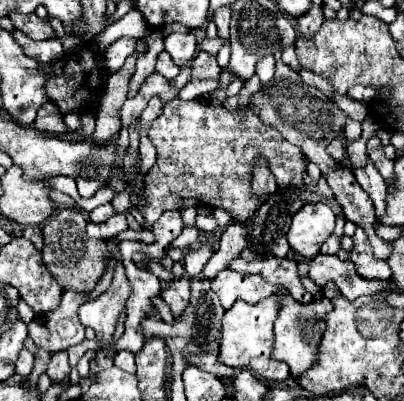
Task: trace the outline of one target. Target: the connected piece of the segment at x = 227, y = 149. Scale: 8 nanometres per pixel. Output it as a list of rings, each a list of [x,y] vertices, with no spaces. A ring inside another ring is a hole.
[[[174,98],[166,104],[162,116],[158,116],[148,132],[148,138],[152,140],[158,160],[156,166],[148,172],[146,180],[146,200],[148,208],[144,206],[144,218],[148,224],[156,222],[156,218],[162,212],[176,210],[182,212],[188,206],[200,208],[200,206],[212,206],[212,208],[226,208],[232,212],[232,220],[236,222],[248,222],[258,206],[262,204],[260,198],[252,194],[252,168],[256,164],[256,156],[264,156],[268,160],[268,166],[272,174],[276,176],[278,186],[294,186],[302,188],[302,168],[304,168],[304,156],[300,148],[292,146],[288,140],[280,136],[278,130],[270,128],[268,124],[262,124],[260,118],[250,110],[228,110],[224,106],[208,106],[204,102],[196,100],[180,100]]]

